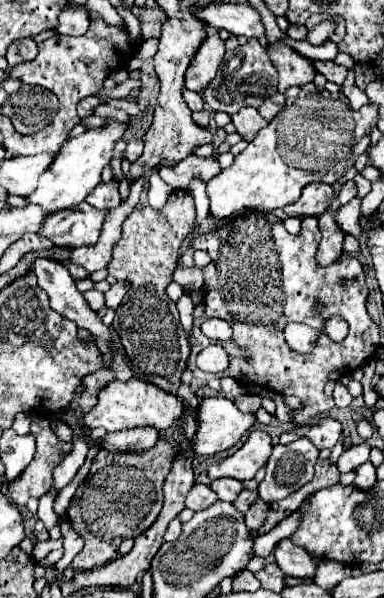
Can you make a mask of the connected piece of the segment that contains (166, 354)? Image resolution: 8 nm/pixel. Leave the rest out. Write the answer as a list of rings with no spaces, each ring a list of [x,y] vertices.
[[[146,184],[138,206],[122,224],[122,238],[114,244],[108,274],[116,280],[130,280],[132,288],[124,296],[124,302],[116,308],[112,328],[118,332],[126,354],[132,360],[132,372],[138,380],[156,384],[158,388],[176,394],[182,384],[180,376],[190,356],[190,344],[180,324],[176,302],[166,296],[166,284],[172,282],[172,274],[178,262],[178,250],[182,240],[192,232],[196,220],[194,198],[188,190],[174,190],[162,210],[150,208],[146,200]]]

